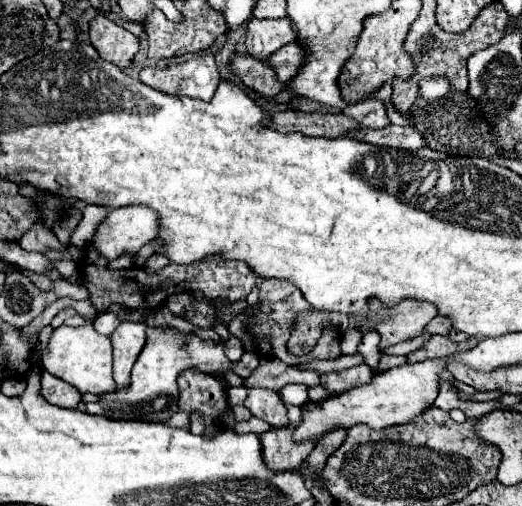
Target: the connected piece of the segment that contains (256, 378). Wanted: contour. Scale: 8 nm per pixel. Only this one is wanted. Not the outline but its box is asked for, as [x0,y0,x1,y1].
[243,357,319,391]

